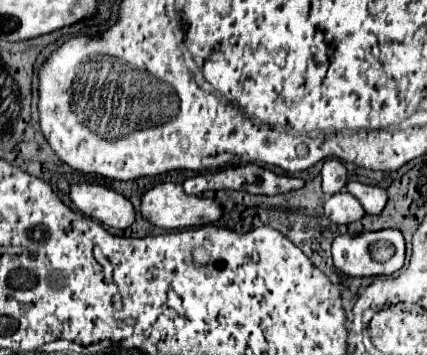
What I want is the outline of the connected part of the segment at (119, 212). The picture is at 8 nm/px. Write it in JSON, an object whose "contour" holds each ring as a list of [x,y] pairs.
{"contour":[[[76,183],[70,189],[70,199],[84,215],[100,221],[106,227],[126,229],[136,217],[134,207],[126,197],[102,185]]]}

